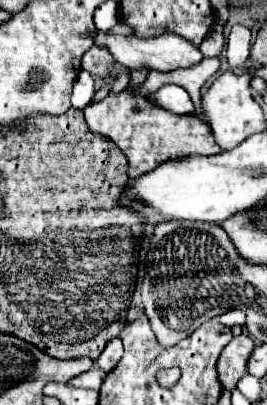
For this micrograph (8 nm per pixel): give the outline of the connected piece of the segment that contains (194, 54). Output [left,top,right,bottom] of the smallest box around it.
[94,31,204,71]

